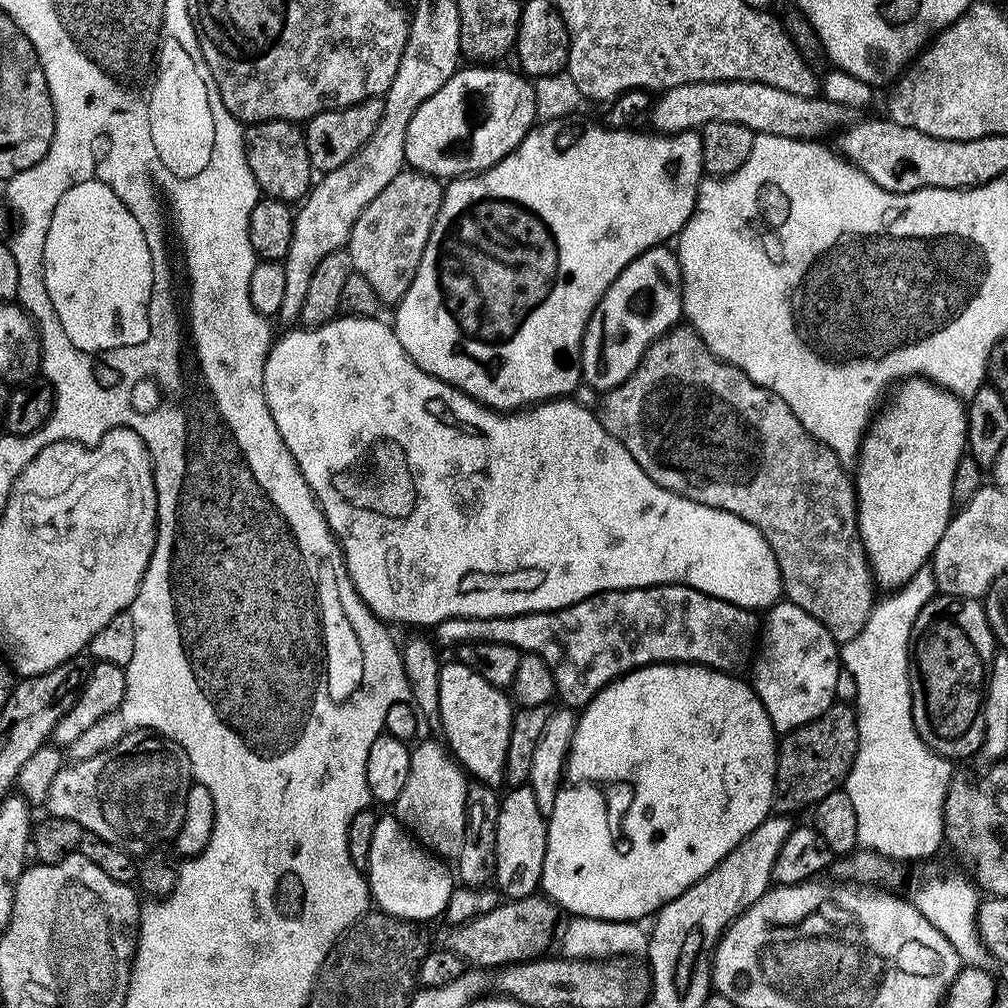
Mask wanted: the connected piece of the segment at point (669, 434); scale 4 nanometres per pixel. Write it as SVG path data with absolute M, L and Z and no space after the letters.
M677 326L659 336L645 350L644 357L638 362L634 374L630 374L630 378L626 378L626 382L622 382L618 387L603 393L601 400L604 401L601 402L600 408L598 407L600 424L615 440L622 442L622 446L626 446L626 450L634 458L634 462L638 462L638 466L651 480L658 482L658 486L679 496L684 496L688 500L729 512L750 522L750 526L754 526L760 531L762 538L766 538L766 542L778 562L782 592L788 602L800 606L802 610L806 610L807 614L810 614L811 618L816 618L840 646L850 642L861 632L864 623L872 615L874 607L874 599L872 600L874 577L872 569L868 566L868 557L864 555L864 543L860 540L856 530L856 490L853 481L850 479L849 473L848 476L844 473L845 461L839 460L834 454L834 450L830 450L830 446L814 439L806 430L806 426L802 426L802 422L798 422L794 410L790 410L790 406L786 406L786 402L782 402L782 398L778 398L778 394L774 394L768 388L758 386L740 368L736 368L724 360L719 360L704 345L700 335L692 327Z

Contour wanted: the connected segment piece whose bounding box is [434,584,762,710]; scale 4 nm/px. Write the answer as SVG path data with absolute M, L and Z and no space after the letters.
M651 584L649 588L616 588L613 592L599 592L598 594L594 594L590 598L586 598L585 600L579 600L578 602L574 602L570 606L566 606L565 608L555 608L554 610L550 610L549 612L527 612L526 614L518 614L517 616L455 616L454 618L450 618L449 620L444 620L441 624L435 625L434 632L436 632L436 636L434 635L434 640L437 645L441 649L449 648L449 650L455 650L460 647L461 644L509 644L510 646L514 646L519 652L530 654L538 654L538 658L542 658L542 662L546 662L546 666L550 666L550 674L554 674L554 682L556 683L556 696L558 697L559 703L563 705L563 707L570 708L573 710L583 710L586 705L591 702L593 698L595 698L598 693L603 690L606 685L608 685L611 680L616 680L620 676L624 676L627 672L633 672L636 668L645 668L648 664L705 664L707 668L716 668L720 672L730 672L733 674L743 673L743 668L746 669L753 663L754 657L757 654L758 647L758 633L761 631L762 624L761 621L756 621L757 613L750 608L743 608L742 606L738 606L734 602L726 602L722 598L714 598L710 594L706 594L702 590L694 590L690 586L686 586L685 584Z

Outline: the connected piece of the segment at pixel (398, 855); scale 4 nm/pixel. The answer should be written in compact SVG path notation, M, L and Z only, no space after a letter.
M392 814L381 815L376 821L366 879L375 907L387 916L409 922L443 917L454 887L453 869L441 857L429 852Z

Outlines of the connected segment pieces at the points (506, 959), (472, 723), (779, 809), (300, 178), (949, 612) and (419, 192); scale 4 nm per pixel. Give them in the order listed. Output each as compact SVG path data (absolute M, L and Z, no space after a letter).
M533 894L525 900L501 902L490 914L482 914L477 920L455 925L448 936L446 947L469 965L489 970L527 962L543 957L556 928L558 909L551 900Z
M459 662L451 663L445 663L441 667L438 678L438 706L442 718L440 732L443 743L452 753L456 763L473 781L489 786L503 785L506 752L510 746L510 734L512 733L513 701L501 689L490 686L490 682L486 682L486 678L482 678L482 674L474 674L474 670L470 670L470 666Z
M833 702L824 713L814 718L814 722L794 729L779 741L776 754L776 794L772 797L773 809L779 815L792 818L795 817L795 812L800 812L803 808L811 809L818 802L822 802L826 794L841 791L848 780L850 770L854 766L854 758L858 754L860 739L858 738L855 707L851 703L840 703Z
M274 124L251 129L244 137L244 157L252 189L266 204L294 210L306 202L306 194L310 194L318 179L312 171L305 133L298 128Z
M937 594L920 611L912 631L910 649L910 675L912 677L912 717L916 733L922 742L949 761L957 762L963 756L976 756L981 751L984 724L981 712L992 663L998 651L995 636L979 599Z
M405 170L382 190L382 194L378 194L378 198L374 198L374 202L370 202L370 206L366 206L366 210L362 210L362 214L358 214L358 223L354 226L354 234L350 234L346 255L352 271L370 282L381 305L399 304L406 290L410 290L410 282L414 282L414 274L426 250L430 230L434 230L444 190L445 185L437 177Z

